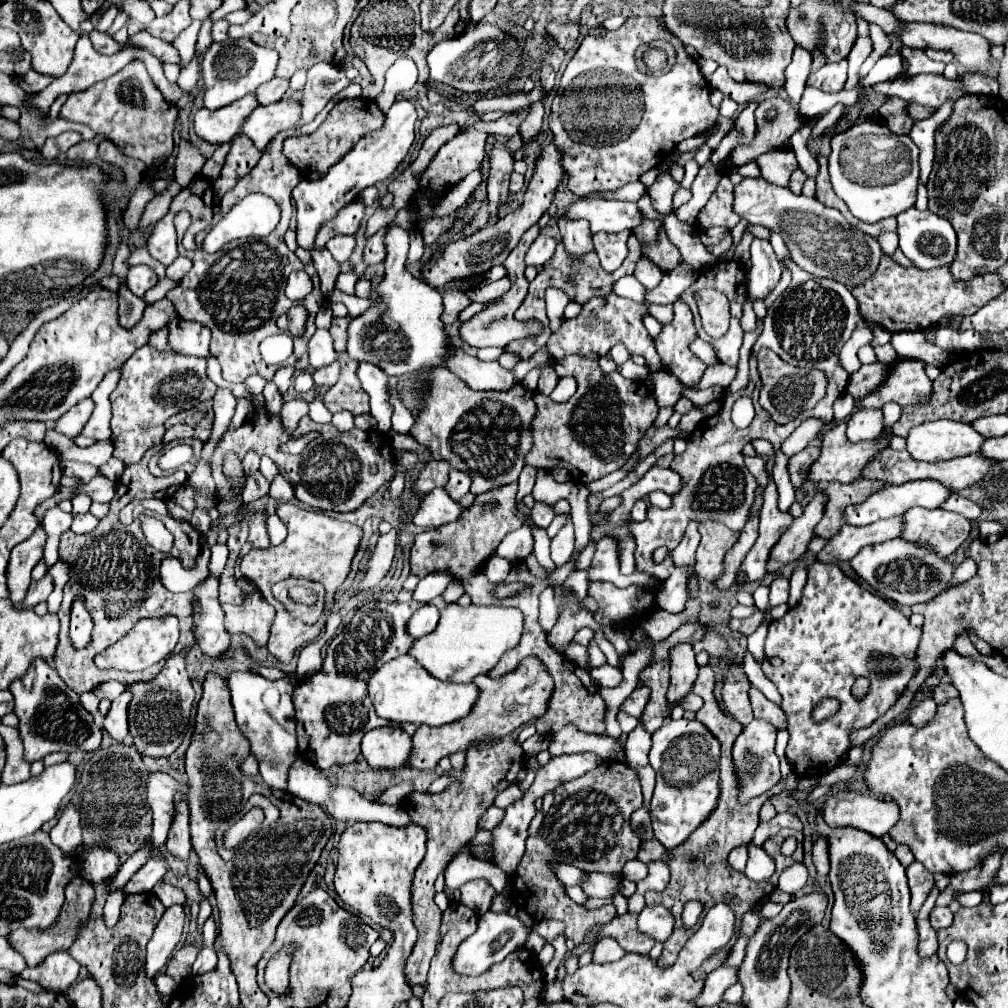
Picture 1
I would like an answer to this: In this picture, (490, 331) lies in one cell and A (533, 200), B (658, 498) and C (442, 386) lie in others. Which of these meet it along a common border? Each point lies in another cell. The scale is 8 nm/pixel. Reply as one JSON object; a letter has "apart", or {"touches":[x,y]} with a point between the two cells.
{"A":{"touches":[508,255]},"B":"apart","C":"apart"}

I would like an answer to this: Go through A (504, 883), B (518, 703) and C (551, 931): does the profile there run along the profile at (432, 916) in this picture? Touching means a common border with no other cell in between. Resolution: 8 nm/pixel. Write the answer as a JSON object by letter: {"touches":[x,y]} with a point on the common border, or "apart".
{"A":{"touches":[451,856]},"B":{"touches":[484,741]},"C":"apart"}

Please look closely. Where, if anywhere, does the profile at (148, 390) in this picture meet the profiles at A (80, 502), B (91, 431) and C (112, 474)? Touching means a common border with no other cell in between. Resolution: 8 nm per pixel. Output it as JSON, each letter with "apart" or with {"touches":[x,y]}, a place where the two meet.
{"A":"apart","B":{"touches":[110,404]},"C":{"touches":[119,460]}}

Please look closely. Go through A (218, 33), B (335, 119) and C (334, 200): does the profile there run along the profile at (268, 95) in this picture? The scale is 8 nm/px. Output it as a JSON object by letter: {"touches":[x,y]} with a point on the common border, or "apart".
{"A":"apart","B":"apart","C":"apart"}

